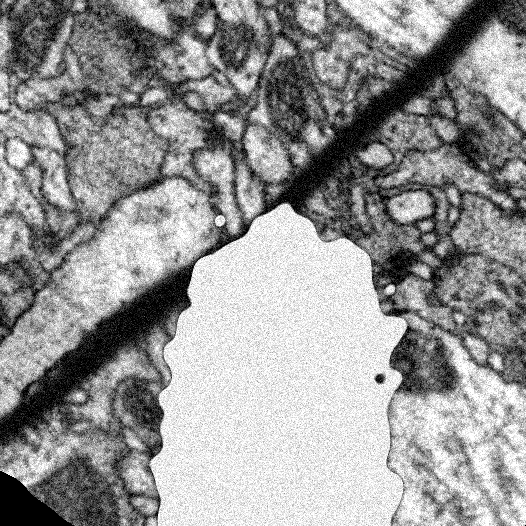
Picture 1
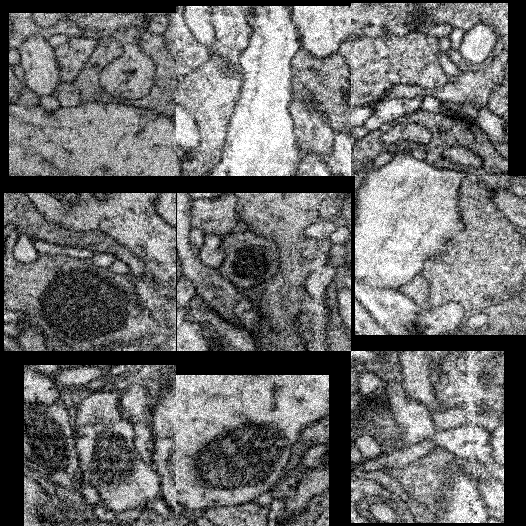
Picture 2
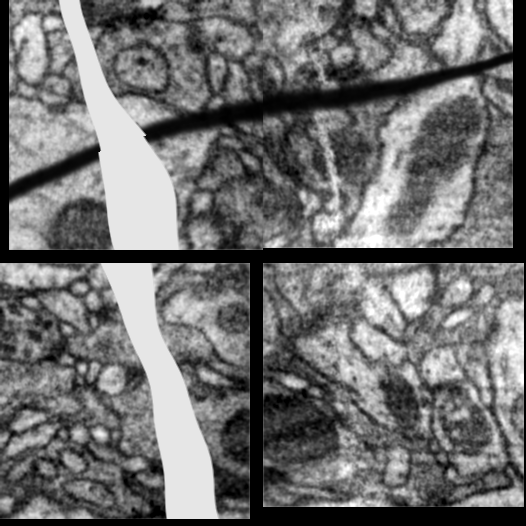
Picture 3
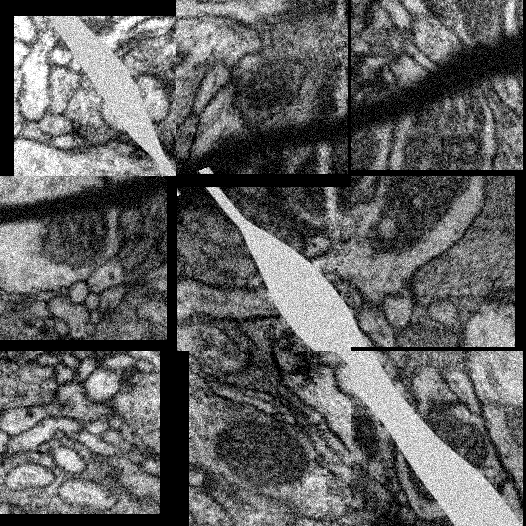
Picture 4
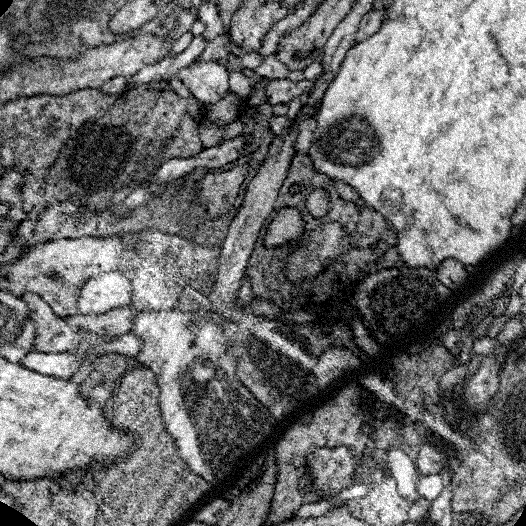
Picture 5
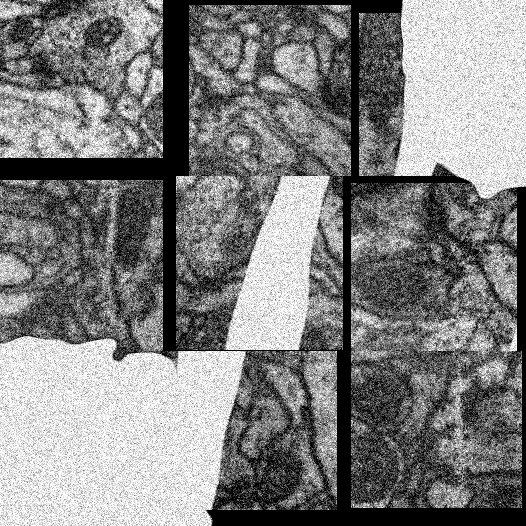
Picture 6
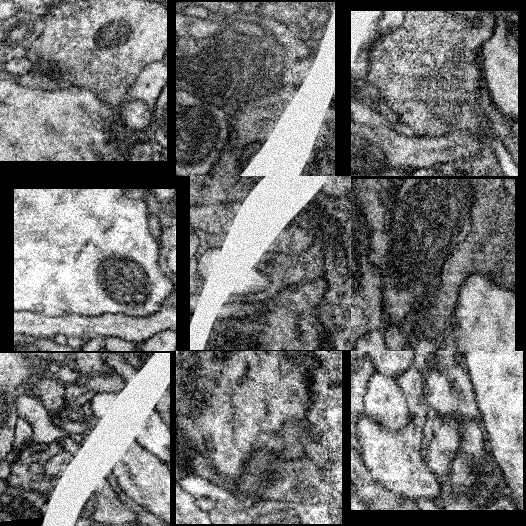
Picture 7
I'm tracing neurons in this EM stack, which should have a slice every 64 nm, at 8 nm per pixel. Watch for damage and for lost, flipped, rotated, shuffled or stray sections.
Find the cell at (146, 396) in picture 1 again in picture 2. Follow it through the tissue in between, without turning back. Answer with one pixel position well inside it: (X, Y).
(250, 261)

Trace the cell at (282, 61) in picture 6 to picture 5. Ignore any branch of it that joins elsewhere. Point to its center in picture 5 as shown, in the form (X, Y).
(206, 82)

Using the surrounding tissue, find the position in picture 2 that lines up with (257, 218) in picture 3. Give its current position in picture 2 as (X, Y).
(360, 431)

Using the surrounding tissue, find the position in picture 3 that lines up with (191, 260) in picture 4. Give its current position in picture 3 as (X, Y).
(251, 237)

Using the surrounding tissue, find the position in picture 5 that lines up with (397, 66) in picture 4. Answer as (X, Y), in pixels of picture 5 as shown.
(380, 455)

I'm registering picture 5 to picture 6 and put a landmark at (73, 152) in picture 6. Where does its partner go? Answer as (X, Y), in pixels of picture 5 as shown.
(439, 188)

